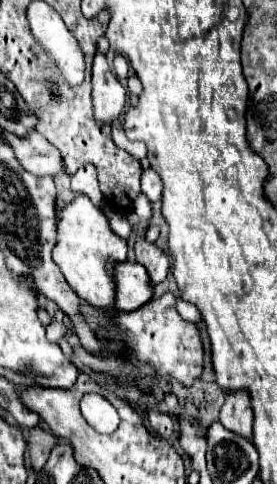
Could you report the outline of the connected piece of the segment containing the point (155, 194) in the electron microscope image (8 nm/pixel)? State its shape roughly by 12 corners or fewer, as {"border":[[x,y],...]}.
{"border":[[152,168],[142,172],[142,192],[150,202],[162,198],[162,180]]}

